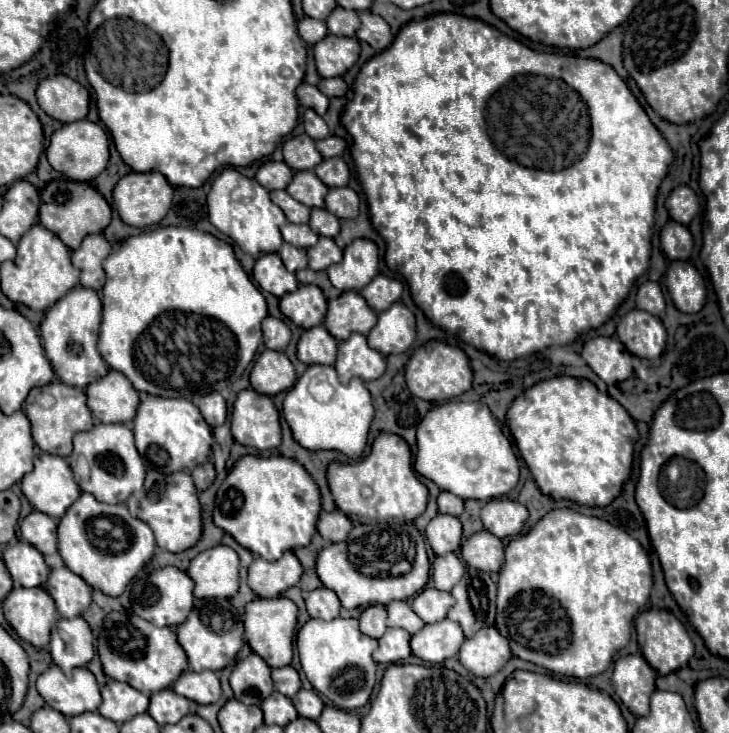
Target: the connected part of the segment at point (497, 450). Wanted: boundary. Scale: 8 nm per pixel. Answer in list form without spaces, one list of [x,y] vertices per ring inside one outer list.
[[[453,400],[431,408],[417,426],[415,470],[427,480],[433,480],[439,490],[463,500],[503,498],[519,482],[519,462],[513,446],[483,402]]]

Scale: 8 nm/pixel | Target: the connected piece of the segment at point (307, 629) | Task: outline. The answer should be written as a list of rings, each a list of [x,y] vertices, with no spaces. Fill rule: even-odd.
[[[311,618],[297,634],[297,652],[307,680],[341,710],[355,710],[369,702],[377,676],[377,664],[371,658],[375,646],[377,640],[361,634],[355,618],[335,618],[331,622]]]

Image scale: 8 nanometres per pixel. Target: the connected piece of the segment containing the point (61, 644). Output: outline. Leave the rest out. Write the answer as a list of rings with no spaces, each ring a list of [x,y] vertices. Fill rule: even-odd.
[[[61,618],[55,624],[55,630],[51,630],[51,658],[53,662],[63,670],[71,672],[73,668],[85,666],[95,650],[93,650],[93,634],[87,626],[87,622],[79,618],[65,620]]]

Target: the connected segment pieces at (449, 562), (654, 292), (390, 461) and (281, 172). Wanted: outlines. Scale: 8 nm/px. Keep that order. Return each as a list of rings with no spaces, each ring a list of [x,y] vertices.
[[[453,552],[445,554],[445,556],[437,556],[437,560],[433,562],[435,588],[449,592],[459,582],[463,572],[465,572],[465,566],[461,564],[461,560]]]
[[[645,282],[645,284],[639,286],[637,308],[639,310],[647,310],[649,314],[655,314],[655,316],[659,316],[665,310],[663,292],[661,292],[657,282]]]
[[[379,434],[371,446],[371,454],[355,464],[329,464],[327,480],[337,510],[353,522],[367,524],[391,518],[413,522],[427,506],[427,488],[413,470],[411,450],[407,442],[395,434]]]
[[[265,162],[255,180],[267,190],[283,190],[293,180],[293,170],[285,162]]]

